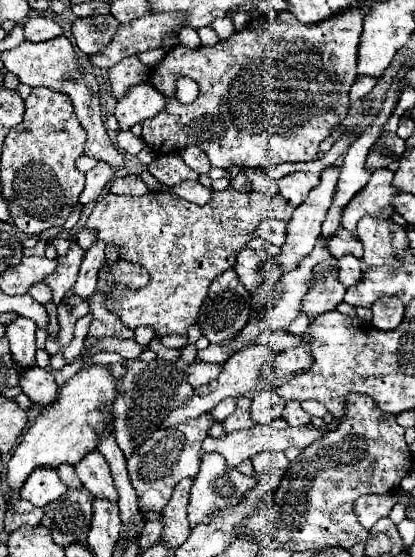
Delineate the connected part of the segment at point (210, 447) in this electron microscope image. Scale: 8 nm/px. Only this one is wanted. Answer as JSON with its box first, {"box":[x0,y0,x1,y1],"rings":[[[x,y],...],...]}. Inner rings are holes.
{"box":[199,424,325,468],"rings":[[[307,424],[307,426],[289,426],[289,428],[283,428],[283,430],[277,430],[277,428],[271,428],[271,426],[253,426],[253,428],[249,428],[249,430],[225,434],[225,436],[221,436],[221,438],[207,436],[207,438],[203,440],[203,444],[201,444],[199,456],[203,458],[203,456],[209,454],[209,452],[217,452],[217,454],[221,454],[221,456],[225,458],[225,462],[227,462],[231,468],[235,468],[235,466],[241,464],[243,460],[253,458],[253,456],[257,456],[259,452],[265,452],[265,450],[285,450],[285,448],[291,448],[291,446],[303,450],[303,448],[307,448],[309,444],[313,444],[315,440],[319,440],[323,434],[325,434],[325,432],[319,432],[319,430],[315,430],[313,426],[309,426],[309,424]]]}

